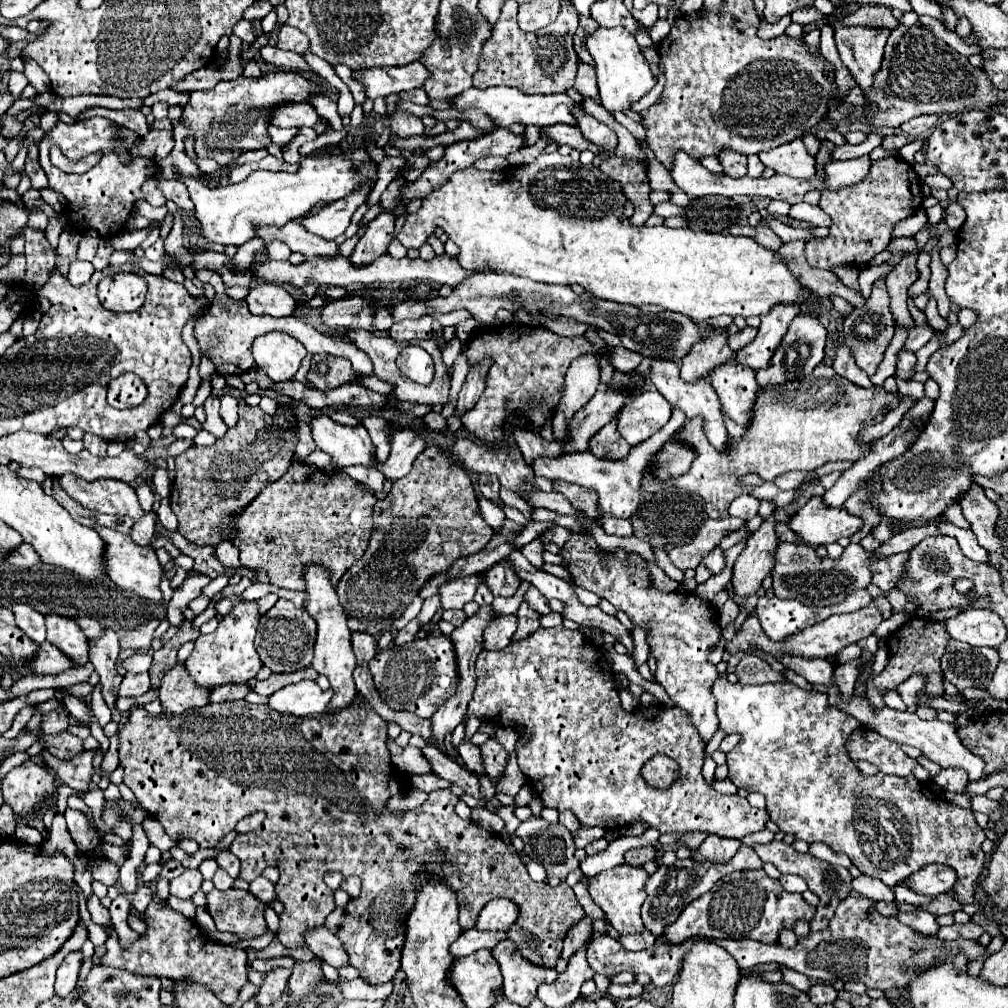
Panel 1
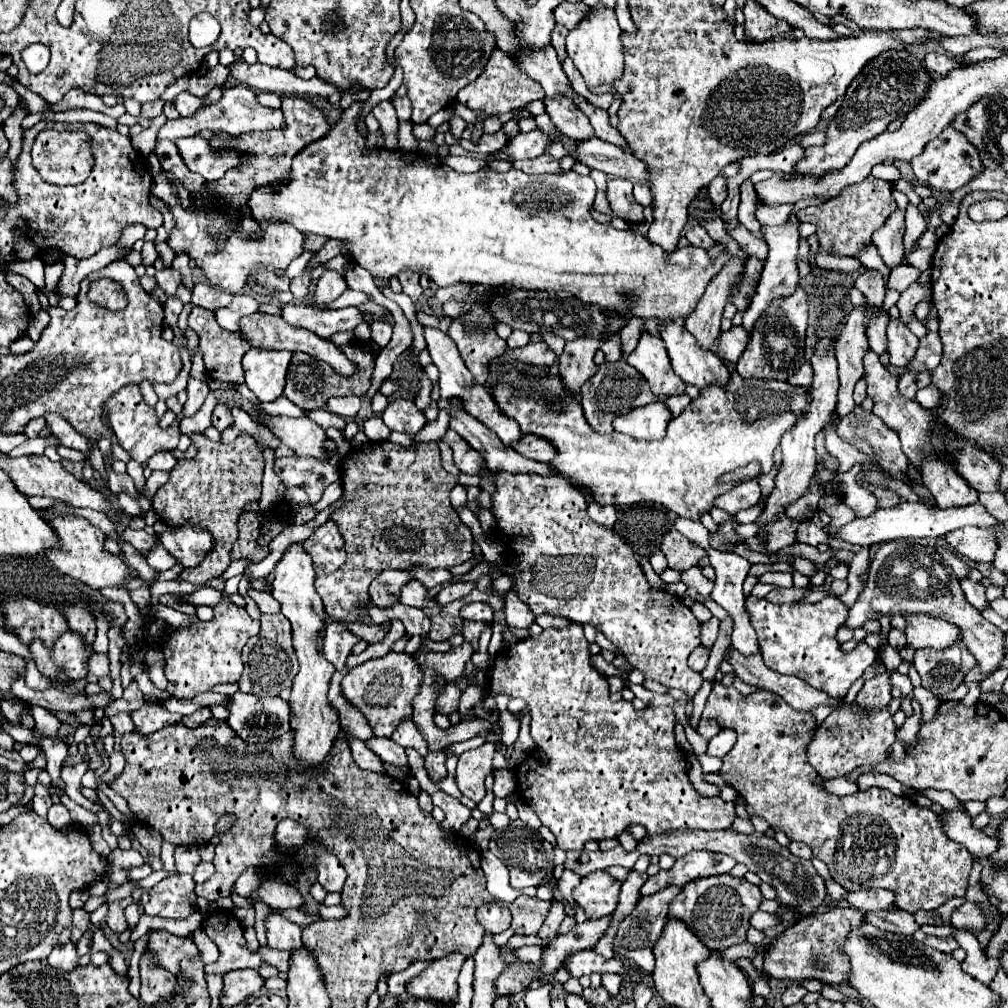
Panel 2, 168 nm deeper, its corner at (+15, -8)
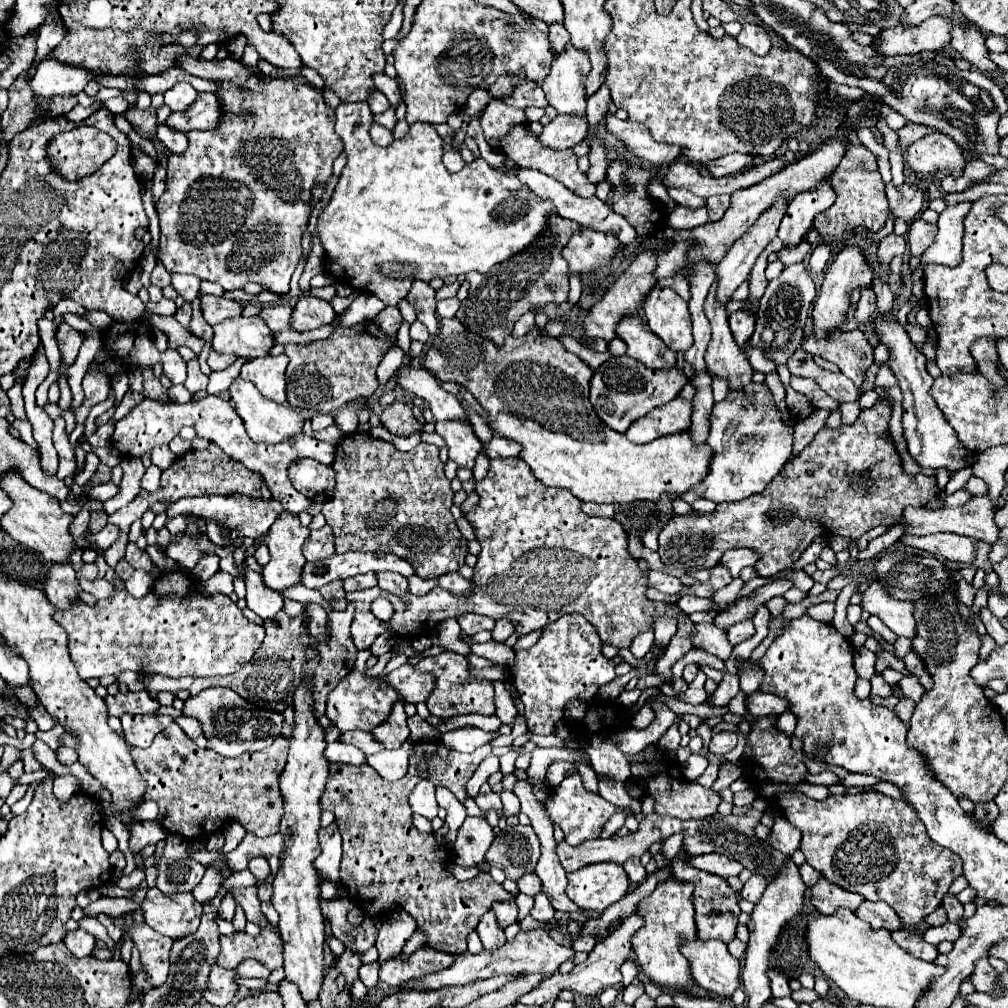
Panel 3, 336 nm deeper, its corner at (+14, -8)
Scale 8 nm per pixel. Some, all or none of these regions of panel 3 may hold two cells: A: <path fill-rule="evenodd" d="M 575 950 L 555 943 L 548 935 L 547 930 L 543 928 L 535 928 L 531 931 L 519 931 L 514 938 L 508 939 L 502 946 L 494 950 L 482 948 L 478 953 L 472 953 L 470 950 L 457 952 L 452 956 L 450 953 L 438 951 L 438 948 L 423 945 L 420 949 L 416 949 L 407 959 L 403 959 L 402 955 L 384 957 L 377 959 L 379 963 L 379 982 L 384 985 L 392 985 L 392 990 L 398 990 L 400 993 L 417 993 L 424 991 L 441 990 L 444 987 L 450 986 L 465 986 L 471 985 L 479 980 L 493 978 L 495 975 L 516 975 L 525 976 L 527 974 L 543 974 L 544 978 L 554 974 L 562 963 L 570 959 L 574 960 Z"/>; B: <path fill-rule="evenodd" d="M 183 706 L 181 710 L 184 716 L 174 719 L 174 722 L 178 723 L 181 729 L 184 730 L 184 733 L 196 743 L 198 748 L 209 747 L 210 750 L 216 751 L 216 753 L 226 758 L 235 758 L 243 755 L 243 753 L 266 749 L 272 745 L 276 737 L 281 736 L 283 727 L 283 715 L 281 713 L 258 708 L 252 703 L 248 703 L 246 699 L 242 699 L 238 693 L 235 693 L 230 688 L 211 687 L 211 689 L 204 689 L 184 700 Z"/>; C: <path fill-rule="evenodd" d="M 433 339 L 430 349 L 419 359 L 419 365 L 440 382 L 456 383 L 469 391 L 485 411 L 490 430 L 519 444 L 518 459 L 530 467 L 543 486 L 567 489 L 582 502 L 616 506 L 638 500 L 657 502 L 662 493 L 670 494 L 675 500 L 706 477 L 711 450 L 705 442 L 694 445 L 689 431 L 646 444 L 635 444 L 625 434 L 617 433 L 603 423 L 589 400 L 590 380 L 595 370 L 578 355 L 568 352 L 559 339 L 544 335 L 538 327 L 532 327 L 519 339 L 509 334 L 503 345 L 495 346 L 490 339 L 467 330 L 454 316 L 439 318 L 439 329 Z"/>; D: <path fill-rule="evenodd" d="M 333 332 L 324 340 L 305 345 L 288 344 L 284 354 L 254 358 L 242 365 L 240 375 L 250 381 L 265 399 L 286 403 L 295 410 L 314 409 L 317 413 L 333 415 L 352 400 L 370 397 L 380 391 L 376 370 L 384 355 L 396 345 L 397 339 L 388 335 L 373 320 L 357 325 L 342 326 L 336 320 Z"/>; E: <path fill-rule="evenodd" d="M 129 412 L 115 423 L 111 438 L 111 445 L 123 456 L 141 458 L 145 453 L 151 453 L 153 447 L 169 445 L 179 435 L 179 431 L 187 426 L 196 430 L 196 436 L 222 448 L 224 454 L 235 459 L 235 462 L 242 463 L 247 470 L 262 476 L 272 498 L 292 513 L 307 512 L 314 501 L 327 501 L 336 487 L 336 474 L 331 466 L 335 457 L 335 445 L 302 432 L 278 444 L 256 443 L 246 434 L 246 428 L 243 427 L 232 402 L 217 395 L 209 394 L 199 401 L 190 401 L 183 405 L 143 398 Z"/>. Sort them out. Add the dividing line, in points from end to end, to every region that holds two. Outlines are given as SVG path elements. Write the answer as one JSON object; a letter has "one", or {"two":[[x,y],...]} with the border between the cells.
{"A":{"two":[[453,956],[447,967],[424,974],[419,978],[406,979],[398,986],[398,989]]},"B":{"two":[[184,716],[193,717],[198,722],[208,746]]},"C":"one","D":{"two":[[283,355],[288,359],[284,371],[284,390],[287,401]]},"E":{"two":[[330,464],[302,457],[288,468],[290,482],[299,491],[315,500]]}}

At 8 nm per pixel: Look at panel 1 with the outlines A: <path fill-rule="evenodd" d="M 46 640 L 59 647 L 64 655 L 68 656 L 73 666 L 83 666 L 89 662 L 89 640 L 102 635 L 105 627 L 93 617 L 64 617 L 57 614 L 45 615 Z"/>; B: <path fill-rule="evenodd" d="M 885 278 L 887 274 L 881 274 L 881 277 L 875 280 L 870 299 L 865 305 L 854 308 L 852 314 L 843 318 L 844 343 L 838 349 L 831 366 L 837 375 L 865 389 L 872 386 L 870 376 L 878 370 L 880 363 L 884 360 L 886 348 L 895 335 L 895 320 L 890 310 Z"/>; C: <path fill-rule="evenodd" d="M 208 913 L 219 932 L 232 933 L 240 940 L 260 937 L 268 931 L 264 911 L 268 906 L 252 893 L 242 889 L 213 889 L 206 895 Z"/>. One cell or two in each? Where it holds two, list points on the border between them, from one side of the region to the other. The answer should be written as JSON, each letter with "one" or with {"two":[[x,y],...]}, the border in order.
{"A":{"two":[[73,618],[76,625],[89,639]]},"B":{"two":[[843,343],[851,350],[855,362],[869,376]]},"C":"one"}

